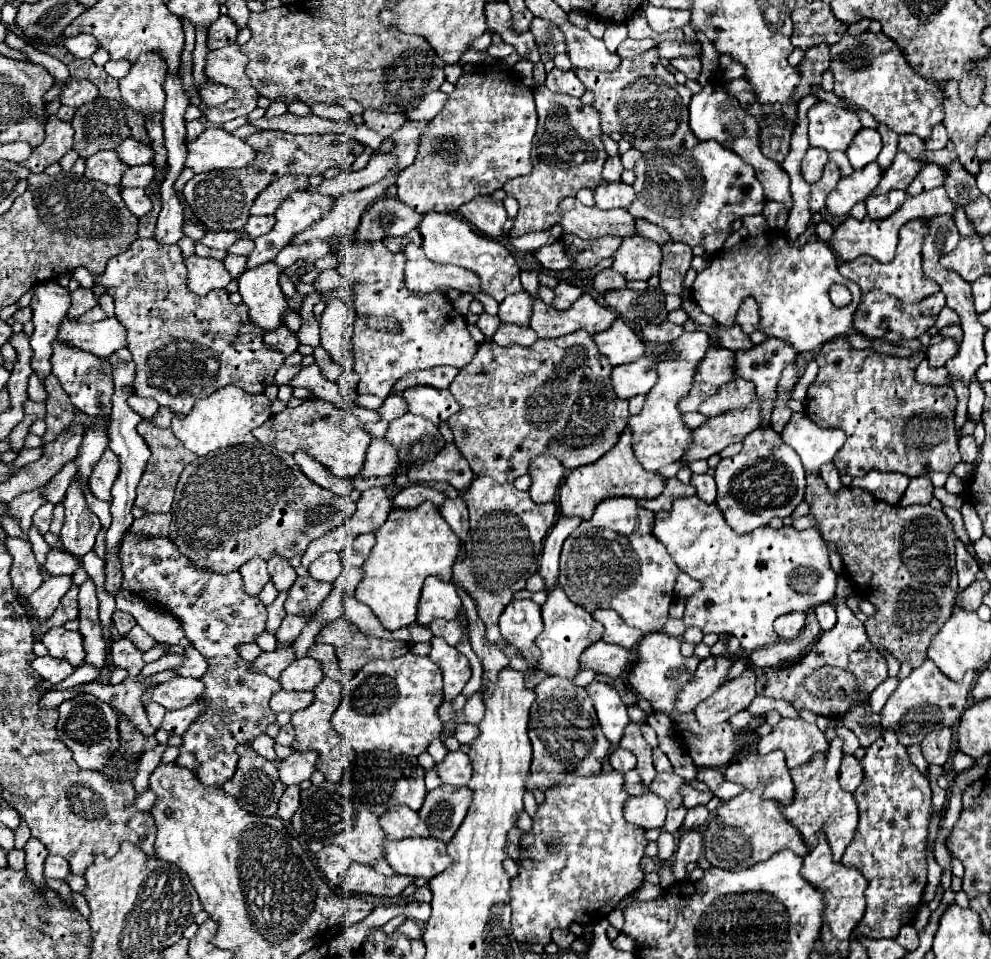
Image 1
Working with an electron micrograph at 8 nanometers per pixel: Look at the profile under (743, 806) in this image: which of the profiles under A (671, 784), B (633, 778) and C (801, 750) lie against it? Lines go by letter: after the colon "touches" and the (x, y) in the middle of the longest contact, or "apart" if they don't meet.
A: apart
B: apart
C: apart

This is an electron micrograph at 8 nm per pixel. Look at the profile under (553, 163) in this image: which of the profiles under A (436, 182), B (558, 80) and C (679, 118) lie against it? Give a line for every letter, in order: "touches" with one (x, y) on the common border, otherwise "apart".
A: touches (531, 144)
B: touches (561, 93)
C: touches (599, 117)

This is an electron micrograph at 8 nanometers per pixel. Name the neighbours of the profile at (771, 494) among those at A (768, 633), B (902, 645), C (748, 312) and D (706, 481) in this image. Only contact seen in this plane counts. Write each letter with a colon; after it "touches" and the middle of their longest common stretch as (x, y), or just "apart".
A: touches (731, 527)
B: touches (805, 487)
C: apart
D: touches (716, 488)

